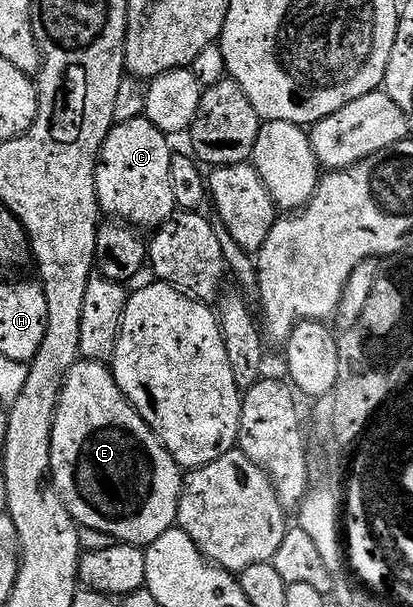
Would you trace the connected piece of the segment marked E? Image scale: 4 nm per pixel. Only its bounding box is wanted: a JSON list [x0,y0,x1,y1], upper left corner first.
[50,359,183,547]

